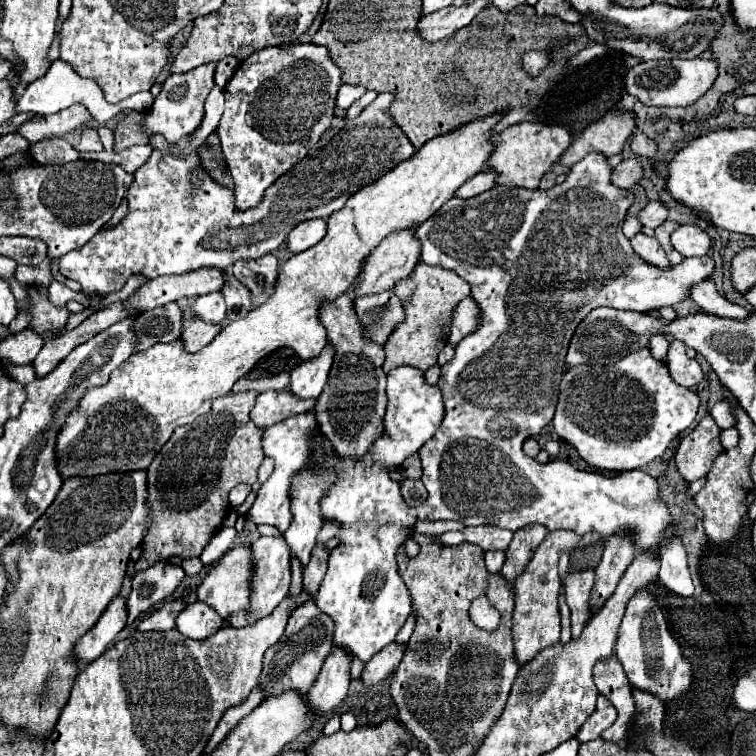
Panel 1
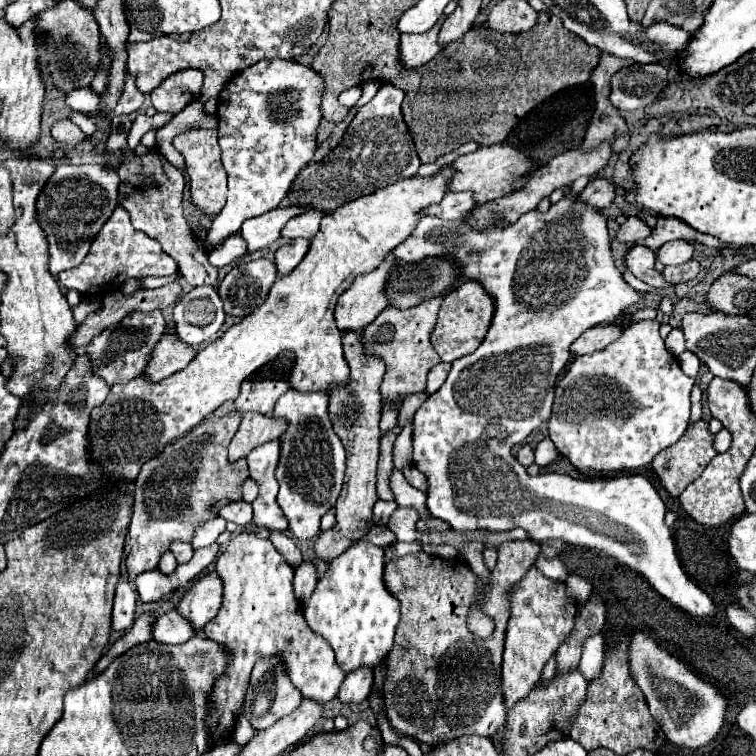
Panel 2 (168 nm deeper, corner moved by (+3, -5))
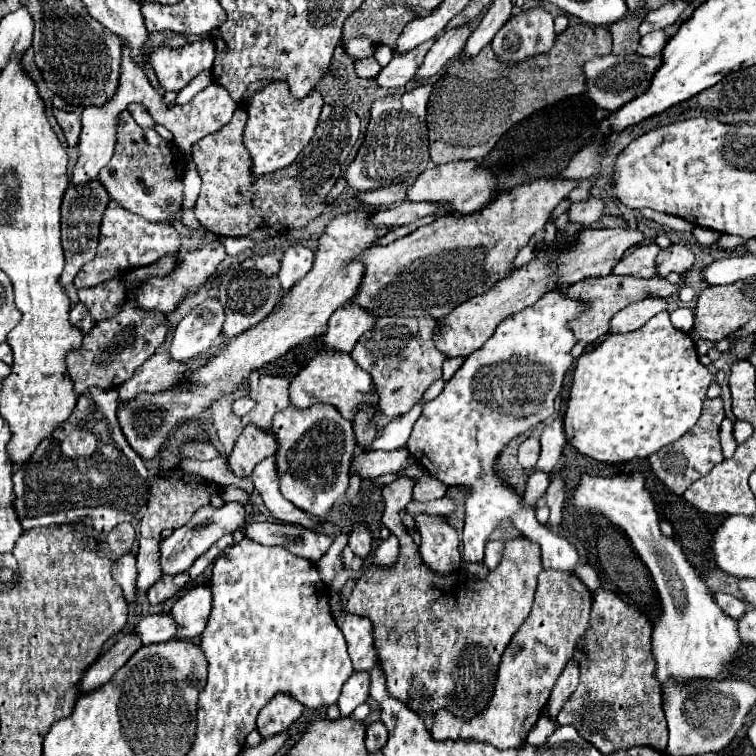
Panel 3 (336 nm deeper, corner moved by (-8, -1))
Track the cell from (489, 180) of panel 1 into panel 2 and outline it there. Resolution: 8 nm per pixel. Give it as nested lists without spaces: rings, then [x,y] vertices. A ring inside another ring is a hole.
[[[470,191],[446,193],[440,203],[424,209],[424,215],[436,215],[440,219],[464,219],[474,207],[476,203]]]

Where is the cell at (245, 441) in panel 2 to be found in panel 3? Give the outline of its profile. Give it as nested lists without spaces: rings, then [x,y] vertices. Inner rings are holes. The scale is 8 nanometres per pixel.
[[[249,423],[243,433],[239,435],[231,457],[229,457],[229,465],[233,469],[235,475],[239,477],[247,477],[251,475],[253,467],[263,461],[265,457],[273,455],[277,451],[277,439],[271,431],[267,429],[259,429],[257,425]]]

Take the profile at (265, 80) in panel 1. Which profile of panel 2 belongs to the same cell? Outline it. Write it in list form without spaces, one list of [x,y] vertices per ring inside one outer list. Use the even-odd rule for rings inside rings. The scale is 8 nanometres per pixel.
[[[262,59],[238,73],[222,89],[216,117],[222,163],[228,173],[228,201],[206,233],[208,249],[218,247],[228,235],[238,233],[246,219],[276,209],[286,197],[292,181],[316,151],[322,93],[322,75],[284,59]],[[280,97],[288,99],[286,105],[280,105]]]

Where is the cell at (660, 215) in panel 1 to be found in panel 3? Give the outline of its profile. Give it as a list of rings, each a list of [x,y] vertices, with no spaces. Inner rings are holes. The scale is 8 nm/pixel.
[[[583,229],[577,237],[577,243],[567,251],[555,255],[539,253],[523,267],[511,269],[507,277],[499,279],[499,283],[495,283],[495,287],[491,287],[483,295],[467,299],[465,303],[455,307],[443,321],[439,319],[435,327],[435,347],[439,347],[439,351],[443,351],[447,357],[471,355],[473,351],[485,345],[485,341],[493,335],[493,331],[503,319],[535,303],[547,289],[559,285],[573,285],[579,279],[607,277],[623,257],[623,253],[643,241],[645,235],[639,229]]]

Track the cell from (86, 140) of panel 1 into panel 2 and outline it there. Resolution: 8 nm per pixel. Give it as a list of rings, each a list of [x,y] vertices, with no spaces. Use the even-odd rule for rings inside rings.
[[[62,119],[52,125],[52,139],[58,143],[76,145],[76,143],[82,143],[84,137],[86,135],[80,131],[80,127],[76,127],[70,119]]]

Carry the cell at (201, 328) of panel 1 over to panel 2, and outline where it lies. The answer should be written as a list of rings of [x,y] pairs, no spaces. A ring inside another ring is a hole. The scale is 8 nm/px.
[[[174,333],[164,335],[160,343],[152,349],[152,355],[144,367],[144,375],[156,383],[162,381],[164,377],[170,377],[176,371],[182,371],[188,367],[188,363],[194,359],[196,351],[188,345],[184,345]]]

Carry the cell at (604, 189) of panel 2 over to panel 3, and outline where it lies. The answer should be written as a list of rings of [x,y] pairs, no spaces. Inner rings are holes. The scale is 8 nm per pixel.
[[[589,197],[583,201],[575,201],[569,207],[569,219],[575,223],[583,223],[583,225],[591,225],[595,223],[603,213],[605,213],[605,199],[599,197]]]

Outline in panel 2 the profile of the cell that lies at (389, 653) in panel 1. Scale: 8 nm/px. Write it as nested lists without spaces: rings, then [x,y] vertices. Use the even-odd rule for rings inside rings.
[[[360,667],[358,671],[348,673],[338,691],[340,703],[350,705],[364,701],[372,689],[372,683],[374,683],[374,671],[370,667]]]

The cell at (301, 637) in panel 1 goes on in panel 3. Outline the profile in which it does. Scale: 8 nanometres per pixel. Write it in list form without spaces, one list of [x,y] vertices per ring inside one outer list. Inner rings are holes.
[[[277,693],[261,711],[257,717],[257,731],[263,737],[277,735],[285,729],[289,729],[303,713],[303,705],[291,697],[289,693]]]

